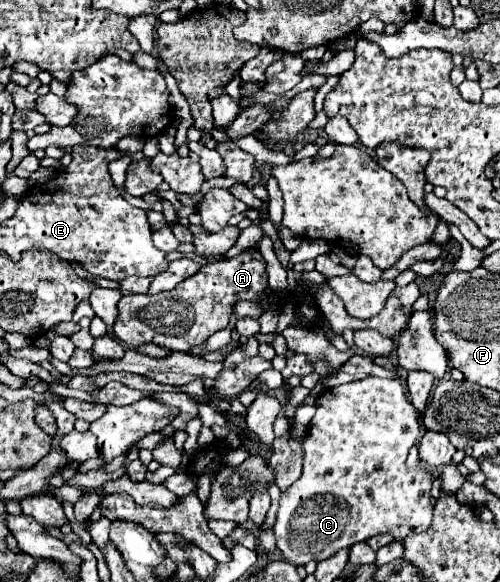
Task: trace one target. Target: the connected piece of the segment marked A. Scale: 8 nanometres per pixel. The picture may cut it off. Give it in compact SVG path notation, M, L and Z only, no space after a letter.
M258 249L240 253L236 257L206 263L198 273L184 279L170 291L158 295L124 295L118 301L118 317L114 323L114 335L126 345L140 347L144 343L154 343L170 351L188 351L202 345L212 333L224 329L230 321L232 307L236 301L260 301L268 297L272 289L268 287L266 263Z

